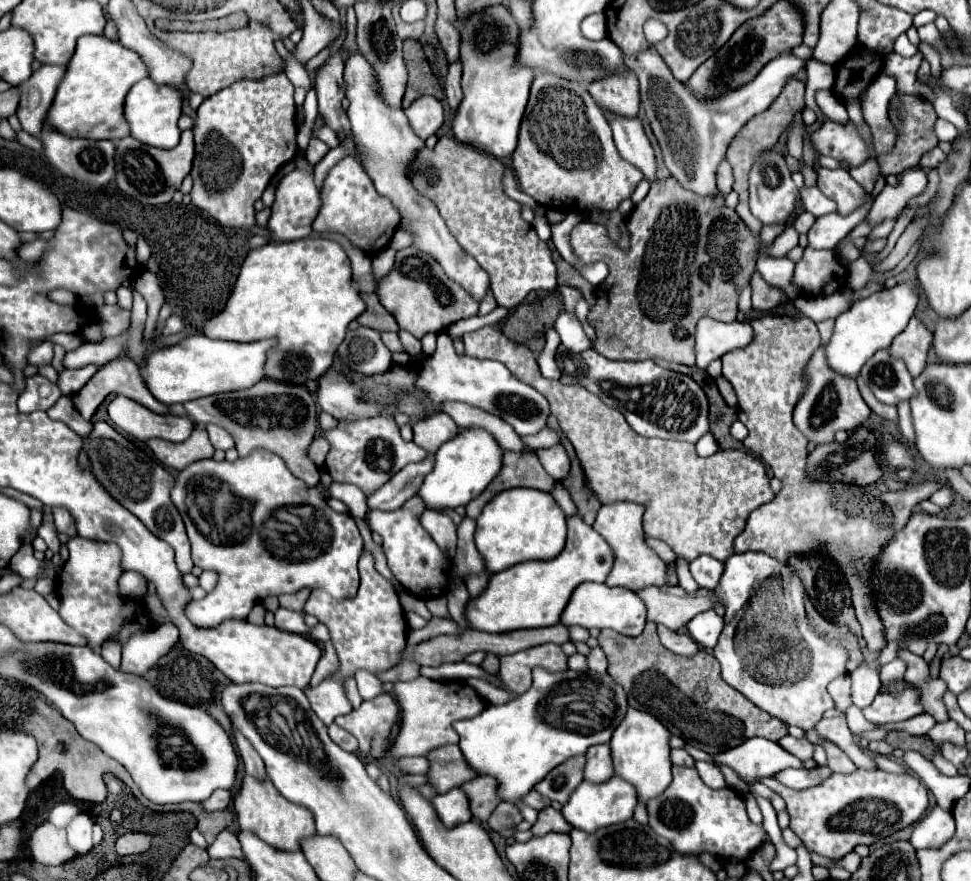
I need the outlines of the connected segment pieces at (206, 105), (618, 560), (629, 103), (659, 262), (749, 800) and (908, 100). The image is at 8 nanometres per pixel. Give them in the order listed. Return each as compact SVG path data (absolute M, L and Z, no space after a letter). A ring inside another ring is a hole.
M285 73L263 79L241 79L207 97L197 109L193 205L227 227L251 227L253 203L263 195L275 173L299 153L293 83Z
M615 501L607 503L599 509L597 519L593 523L593 529L609 543L613 549L613 569L609 571L605 585L609 587L625 587L629 591L639 591L647 585L657 585L661 587L661 581L665 581L665 571L667 565L661 561L661 557L647 545L645 533L643 533L643 507L637 503L627 503L627 501Z
M611 75L609 79L591 83L587 91L603 113L619 117L637 117L639 113L639 83L633 75Z
M673 177L669 179L659 179L651 185L647 197L633 209L633 213L627 217L627 231L631 235L631 249L625 253L621 251L619 247L611 245L605 237L605 229L599 225L599 223L591 223L591 221L581 221L573 227L571 235L569 235L569 245L573 249L573 253L577 255L577 259L581 263L593 263L593 261L605 261L607 267L609 267L609 275L607 279L597 287L595 295L597 295L597 303L595 307L591 309L589 313L589 323L595 327L595 333L597 333L597 339L593 341L595 343L595 351L601 353L603 357L607 359L631 359L631 361L643 361L643 359L653 359L653 357L659 357L659 359L665 359L665 361L671 361L671 363L681 363L681 365L695 365L695 351L693 351L693 333L695 333L695 327L697 327L697 321L701 317L711 317L711 319L717 319L717 321L723 321L723 323L733 323L735 317L737 317L737 301L739 301L739 295L743 291L743 287L749 285L751 281L751 275L755 271L755 259L759 257L759 237L741 221L741 217L737 215L737 211L733 209L727 209L725 207L725 195L719 193L719 195L697 195L685 187L681 187L681 183Z
M749 793L745 796L744 800L749 819L757 825L762 825L763 816L754 795Z
M901 93L901 97L903 97L903 111L901 111L901 119L903 119L903 121L901 121L895 113L889 115L891 121L893 121L893 125L895 125L897 143L895 143L895 149L893 149L891 153L887 153L887 155L881 157L881 173L883 173L885 177L887 177L887 175L899 175L899 173L903 173L903 171L915 167L915 165L919 163L919 159L921 159L927 151L931 151L933 147L937 147L937 143L939 143L937 137L933 135L933 123L935 123L935 119L937 119L933 105L927 103L927 101L921 101L921 99L917 99L917 97L911 97L911 95L903 95L903 93Z

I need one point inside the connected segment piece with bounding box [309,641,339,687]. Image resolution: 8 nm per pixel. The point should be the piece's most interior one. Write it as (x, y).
(328, 665)

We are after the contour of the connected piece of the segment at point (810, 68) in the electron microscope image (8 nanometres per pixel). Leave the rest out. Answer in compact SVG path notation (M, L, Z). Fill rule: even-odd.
M810 58L806 65L807 80L805 90L805 104L807 107L813 109L817 115L819 123L824 122L824 115L816 104L815 93L820 89L827 89L830 83L830 89L835 83L835 67Z

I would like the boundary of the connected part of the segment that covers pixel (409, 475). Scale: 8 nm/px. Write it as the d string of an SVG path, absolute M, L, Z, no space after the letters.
M429 455L423 463L411 463L403 467L397 475L393 475L393 479L389 479L389 483L385 483L379 491L367 497L369 511L399 509L405 501L409 501L417 493L417 487L421 487L421 479L425 479L429 467L433 467L433 455Z

